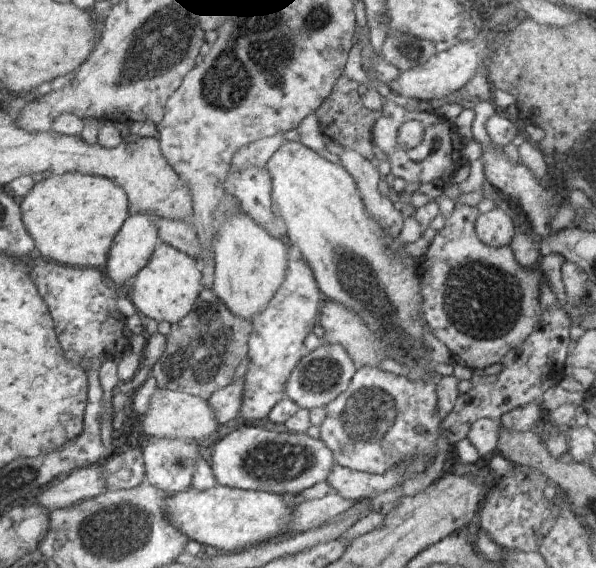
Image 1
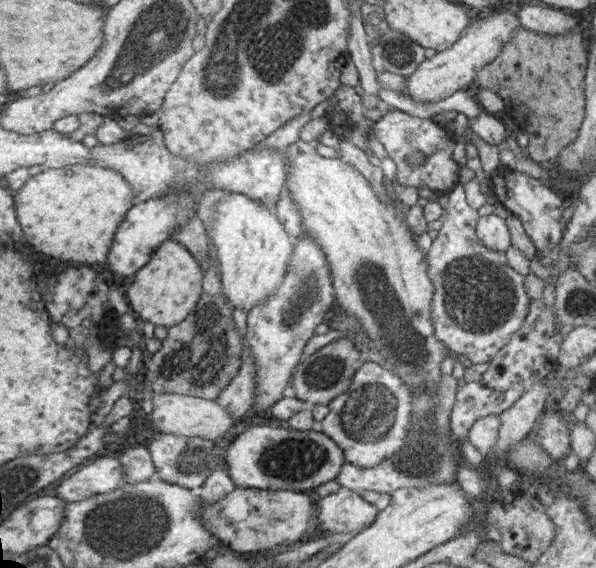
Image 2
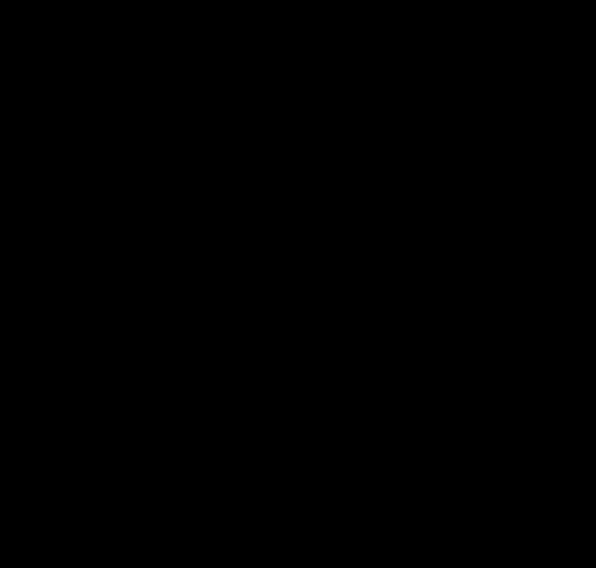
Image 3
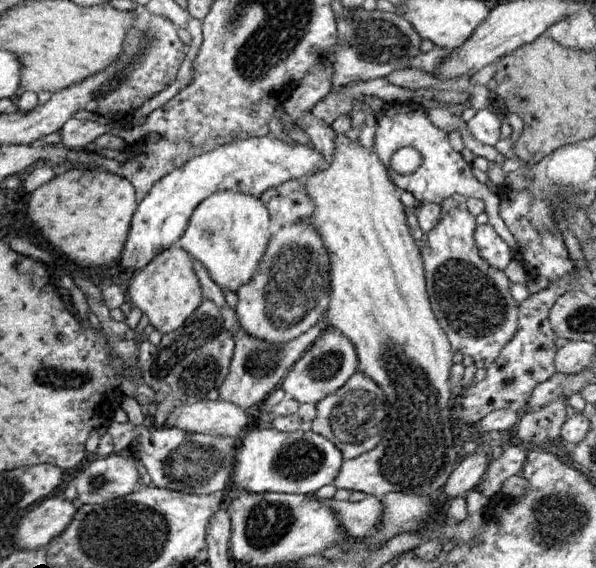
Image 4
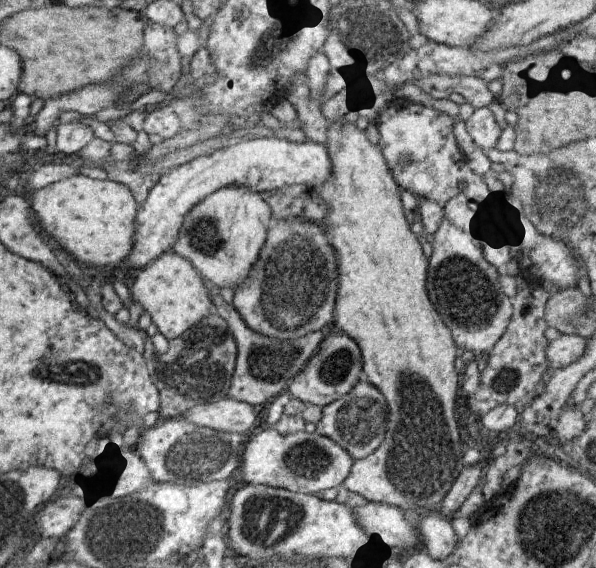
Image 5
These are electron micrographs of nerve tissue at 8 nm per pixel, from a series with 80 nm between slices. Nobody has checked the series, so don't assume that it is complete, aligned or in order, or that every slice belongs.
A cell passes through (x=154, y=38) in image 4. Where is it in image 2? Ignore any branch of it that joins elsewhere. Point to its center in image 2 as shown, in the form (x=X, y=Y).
(x=149, y=35)

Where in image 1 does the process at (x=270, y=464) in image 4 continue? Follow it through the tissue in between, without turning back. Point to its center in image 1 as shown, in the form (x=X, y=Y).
(x=256, y=459)

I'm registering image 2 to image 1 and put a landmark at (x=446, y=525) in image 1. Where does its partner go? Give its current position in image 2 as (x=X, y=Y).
(x=450, y=529)

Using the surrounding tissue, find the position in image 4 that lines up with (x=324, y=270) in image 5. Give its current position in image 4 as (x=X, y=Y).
(x=322, y=266)

